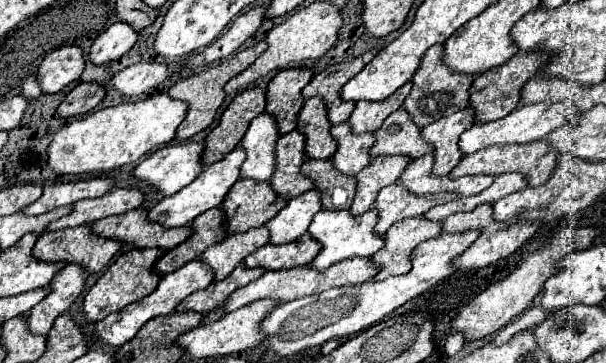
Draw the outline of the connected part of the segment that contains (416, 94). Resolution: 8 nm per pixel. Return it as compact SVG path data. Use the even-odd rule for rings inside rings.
M434 45L424 53L420 67L416 69L416 73L412 77L412 91L404 99L402 107L408 111L408 115L412 117L412 121L418 127L426 127L426 125L438 121L440 117L452 115L452 113L468 107L468 87L470 87L472 79L474 77L470 77L470 75L454 73L448 67L442 67L442 45Z

